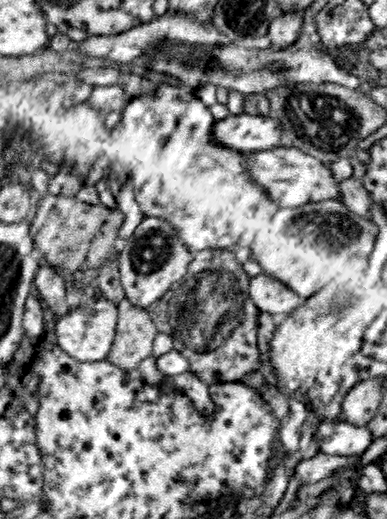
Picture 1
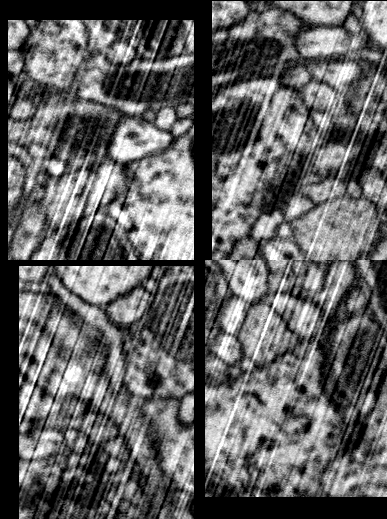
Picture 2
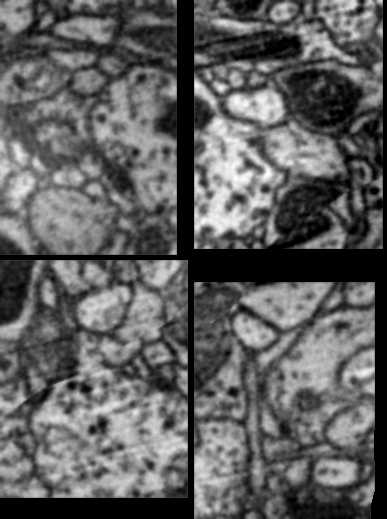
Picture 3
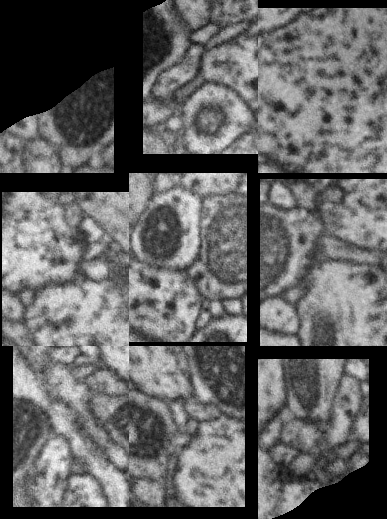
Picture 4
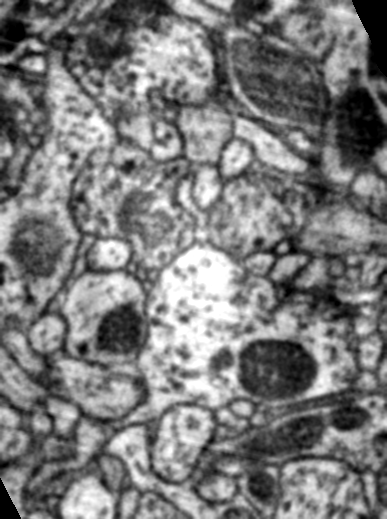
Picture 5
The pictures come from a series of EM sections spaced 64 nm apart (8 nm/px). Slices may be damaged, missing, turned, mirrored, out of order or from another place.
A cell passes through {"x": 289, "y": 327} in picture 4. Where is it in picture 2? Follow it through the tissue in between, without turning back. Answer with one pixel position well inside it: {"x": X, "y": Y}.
{"x": 129, "y": 311}

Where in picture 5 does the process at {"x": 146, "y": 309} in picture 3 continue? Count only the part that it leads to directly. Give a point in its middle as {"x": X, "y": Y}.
{"x": 205, "y": 128}

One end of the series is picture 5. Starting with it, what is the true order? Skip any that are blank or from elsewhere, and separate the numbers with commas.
5, 2, 3, 1, 4

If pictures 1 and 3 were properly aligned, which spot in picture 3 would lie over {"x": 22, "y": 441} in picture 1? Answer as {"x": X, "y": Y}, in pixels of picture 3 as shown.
{"x": 12, "y": 432}

